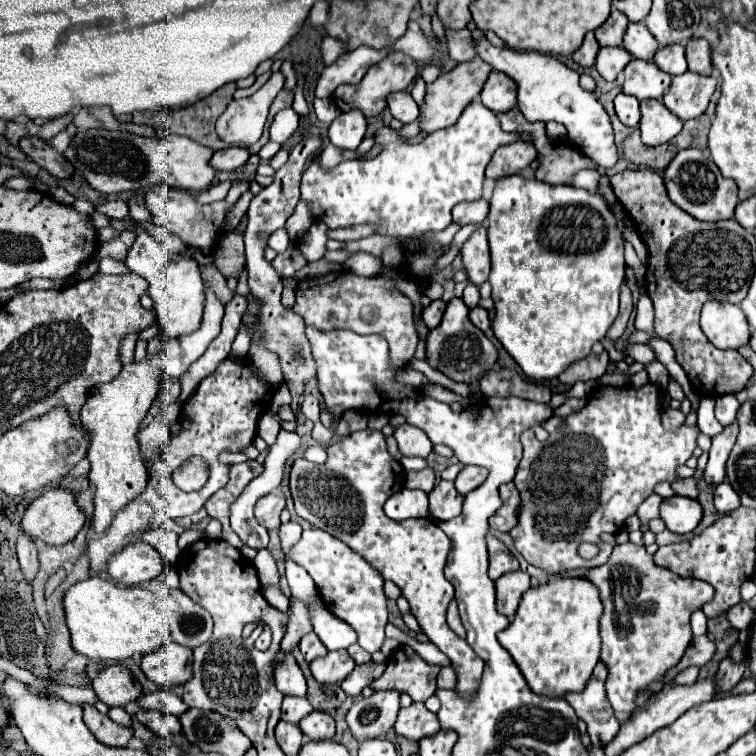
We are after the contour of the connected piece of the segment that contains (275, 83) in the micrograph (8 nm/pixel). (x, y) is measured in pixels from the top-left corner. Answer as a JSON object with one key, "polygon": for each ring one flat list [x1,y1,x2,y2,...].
{"polygon":[[273,72,261,90,249,98,232,100,227,110,217,120,217,134,229,146,251,146,255,144,267,120,273,98,281,92,285,76]]}

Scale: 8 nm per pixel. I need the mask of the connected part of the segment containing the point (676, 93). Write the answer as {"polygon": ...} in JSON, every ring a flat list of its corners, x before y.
{"polygon":[[685,72,673,76,671,88,663,98,663,104,679,116,683,122,691,118,699,118,717,88,717,80,713,76,699,76,695,72]]}

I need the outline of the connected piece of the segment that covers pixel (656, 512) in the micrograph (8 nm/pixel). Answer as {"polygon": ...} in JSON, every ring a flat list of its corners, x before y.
{"polygon":[[656,493,649,496,637,509,636,515,641,521,641,528,648,526,650,520,660,517,660,505,663,499]]}

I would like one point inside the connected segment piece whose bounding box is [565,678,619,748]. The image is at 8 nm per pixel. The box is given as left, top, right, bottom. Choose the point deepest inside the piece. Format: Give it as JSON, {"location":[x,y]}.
{"location":[591,705]}

